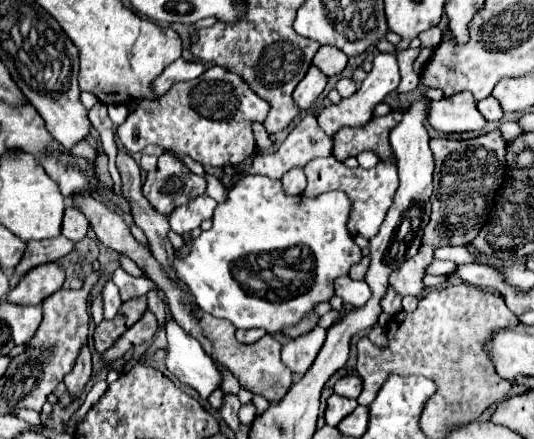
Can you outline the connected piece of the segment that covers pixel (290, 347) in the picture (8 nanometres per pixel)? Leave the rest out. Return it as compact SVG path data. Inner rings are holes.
M317 326L311 332L307 332L305 336L299 336L295 340L287 340L283 344L281 350L281 358L283 364L297 376L305 376L305 372L311 368L317 352L321 350L323 342L325 342L327 330Z

